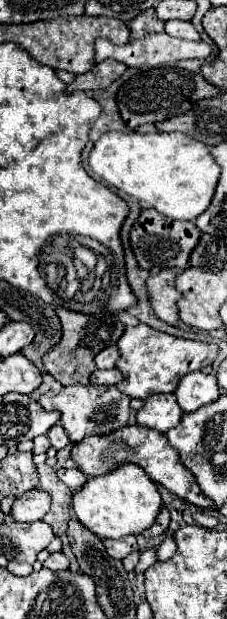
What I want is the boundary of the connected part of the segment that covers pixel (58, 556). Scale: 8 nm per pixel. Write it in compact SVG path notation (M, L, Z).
M51 553L49 559L43 563L43 567L51 571L63 571L63 569L69 569L69 559L63 553Z

